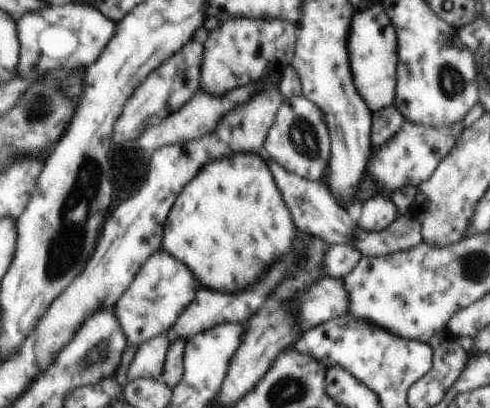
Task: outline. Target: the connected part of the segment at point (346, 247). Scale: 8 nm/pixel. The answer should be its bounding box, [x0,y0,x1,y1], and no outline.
[324,244,363,278]

